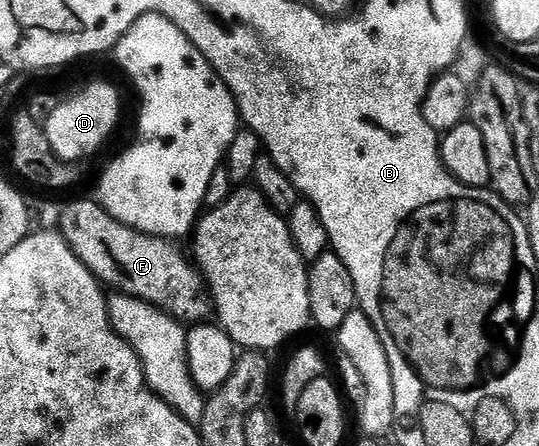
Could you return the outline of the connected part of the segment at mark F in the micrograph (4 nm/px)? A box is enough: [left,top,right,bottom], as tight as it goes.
[59,198,211,324]

